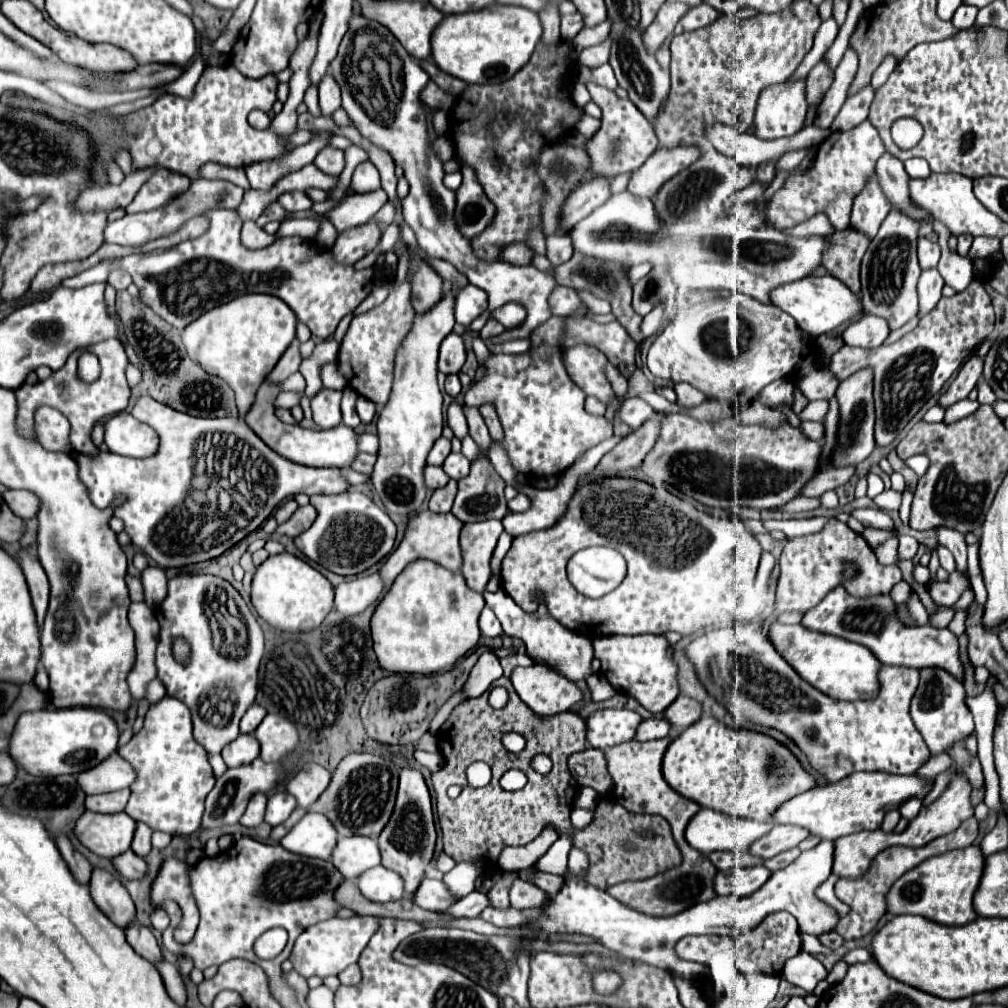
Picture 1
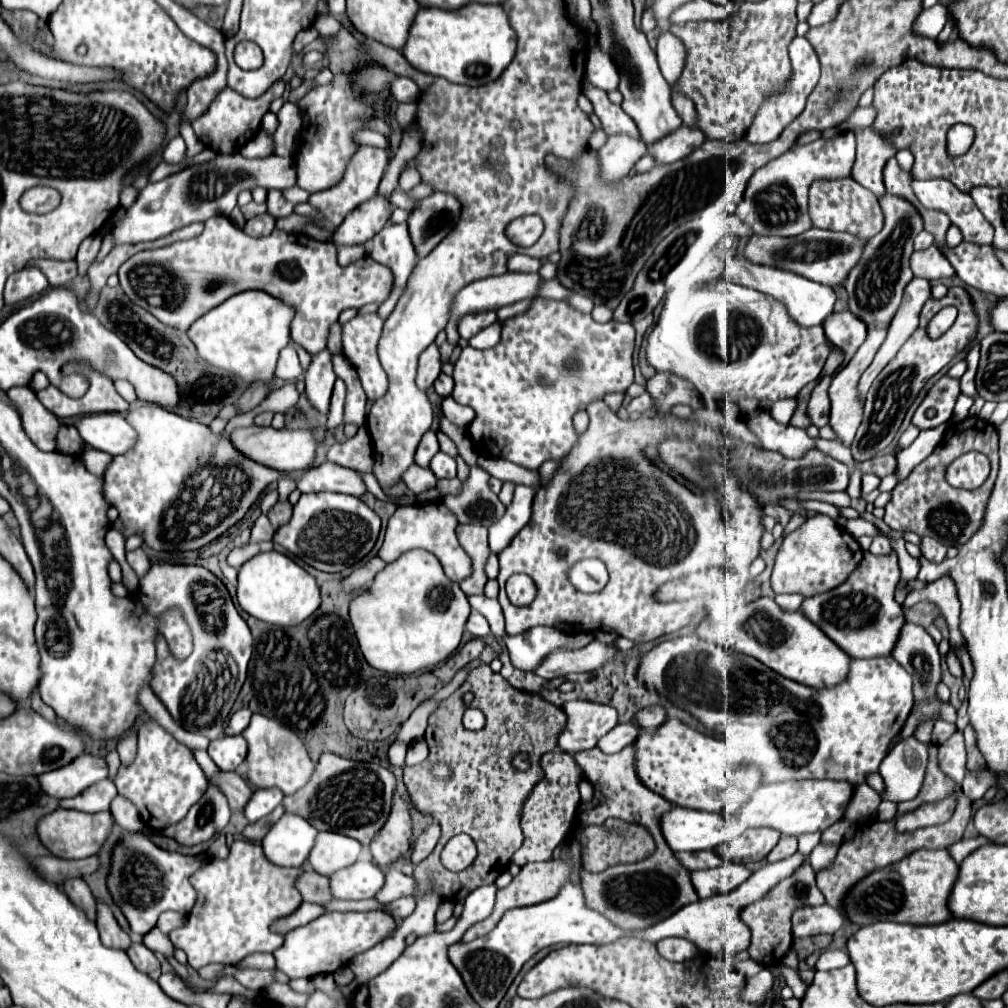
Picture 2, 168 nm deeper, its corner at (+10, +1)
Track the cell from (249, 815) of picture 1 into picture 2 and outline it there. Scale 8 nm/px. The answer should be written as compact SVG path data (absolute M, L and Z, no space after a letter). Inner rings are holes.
M220 772L220 776L216 776L216 784L224 788L224 794L228 796L232 812L244 812L248 800L252 798L252 790L248 782L240 778L236 772L228 772L228 774Z

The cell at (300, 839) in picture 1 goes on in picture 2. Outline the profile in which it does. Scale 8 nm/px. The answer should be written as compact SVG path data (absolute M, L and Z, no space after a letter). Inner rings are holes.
M284 814L262 840L268 860L280 866L302 866L316 842L318 830L296 814Z

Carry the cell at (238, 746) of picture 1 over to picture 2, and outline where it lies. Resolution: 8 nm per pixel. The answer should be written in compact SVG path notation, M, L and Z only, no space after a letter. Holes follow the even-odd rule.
M222 736L220 740L212 740L208 746L210 758L224 772L236 770L248 752L248 744L242 736Z

